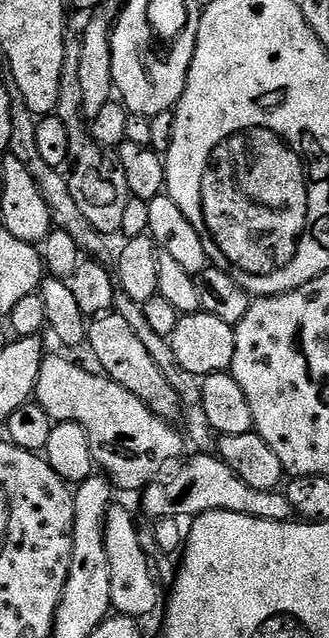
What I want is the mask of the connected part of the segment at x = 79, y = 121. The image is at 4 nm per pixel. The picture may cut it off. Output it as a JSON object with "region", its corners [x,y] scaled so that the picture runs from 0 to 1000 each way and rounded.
{"region":[[[210,53],[195,63],[195,91],[191,108],[182,121],[179,135],[179,163],[167,174],[167,182],[195,191],[204,204],[207,235],[210,235],[210,260],[216,270],[207,271],[210,293],[216,295],[216,307],[228,312],[228,320],[249,328],[252,339],[274,346],[277,354],[316,367],[319,371],[337,373],[343,367],[359,368],[374,354],[377,328],[395,313],[392,296],[386,295],[386,279],[377,274],[371,254],[359,251],[353,240],[328,230],[307,229],[286,216],[271,204],[267,190],[252,176],[252,143],[243,138],[240,105],[249,99],[249,66],[243,55]]]}

